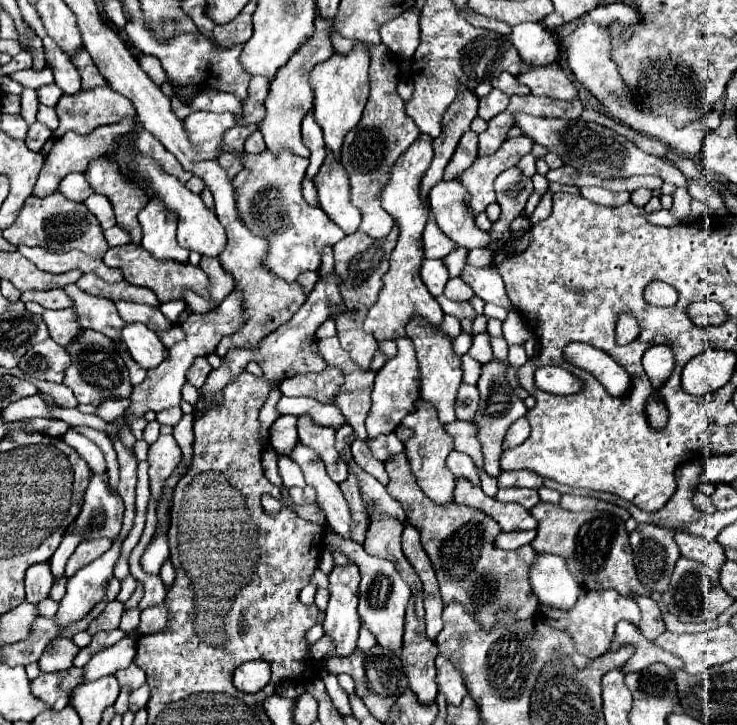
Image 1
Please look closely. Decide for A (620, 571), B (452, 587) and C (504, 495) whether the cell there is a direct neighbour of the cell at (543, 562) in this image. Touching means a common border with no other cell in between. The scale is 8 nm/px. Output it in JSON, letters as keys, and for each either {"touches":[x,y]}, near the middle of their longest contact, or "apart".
{"A":{"touches":[565,563]},"B":{"touches":[530,580]},"C":"apart"}

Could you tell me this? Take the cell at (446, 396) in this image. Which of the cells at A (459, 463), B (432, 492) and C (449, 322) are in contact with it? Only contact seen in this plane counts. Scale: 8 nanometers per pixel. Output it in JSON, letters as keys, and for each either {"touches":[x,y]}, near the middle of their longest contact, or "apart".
{"A":"apart","B":{"touches":[435,409]},"C":{"touches":[445,333]}}

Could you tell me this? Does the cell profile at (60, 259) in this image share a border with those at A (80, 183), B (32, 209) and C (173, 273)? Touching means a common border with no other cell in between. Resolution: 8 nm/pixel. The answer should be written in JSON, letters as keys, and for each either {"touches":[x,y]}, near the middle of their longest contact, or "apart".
{"A":"apart","B":{"touches":[61,250]},"C":{"touches":[114,267]}}

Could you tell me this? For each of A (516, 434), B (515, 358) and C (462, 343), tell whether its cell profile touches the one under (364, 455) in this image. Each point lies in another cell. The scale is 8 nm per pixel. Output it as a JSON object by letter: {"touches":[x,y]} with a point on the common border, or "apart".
{"A":"apart","B":"apart","C":"apart"}

